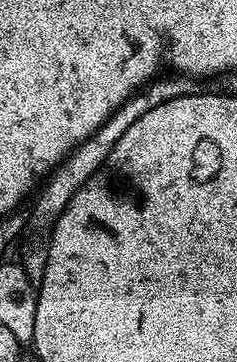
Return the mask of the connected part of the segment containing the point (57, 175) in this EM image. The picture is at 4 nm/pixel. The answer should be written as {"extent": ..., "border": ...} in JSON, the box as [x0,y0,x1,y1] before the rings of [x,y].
{"extent":[21,75,192,287],"border":[[[163,75],[152,81],[150,85],[144,85],[102,127],[81,142],[56,169],[51,170],[49,176],[42,182],[41,188],[38,190],[38,193],[40,192],[39,198],[37,198],[38,193],[34,198],[34,201],[36,201],[35,206],[31,209],[31,218],[28,216],[25,221],[25,240],[22,242],[22,245],[24,245],[21,264],[31,285],[38,287],[45,275],[47,242],[51,228],[55,225],[55,220],[63,214],[69,199],[73,199],[73,195],[78,189],[88,184],[94,178],[91,176],[102,165],[104,168],[112,147],[117,143],[117,139],[121,139],[121,135],[125,135],[125,131],[129,131],[129,127],[133,123],[137,123],[137,119],[141,119],[141,115],[145,115],[145,111],[153,111],[153,107],[161,107],[161,103],[165,103],[169,99],[177,99],[181,95],[192,92],[192,89],[192,82],[182,75]]]}

